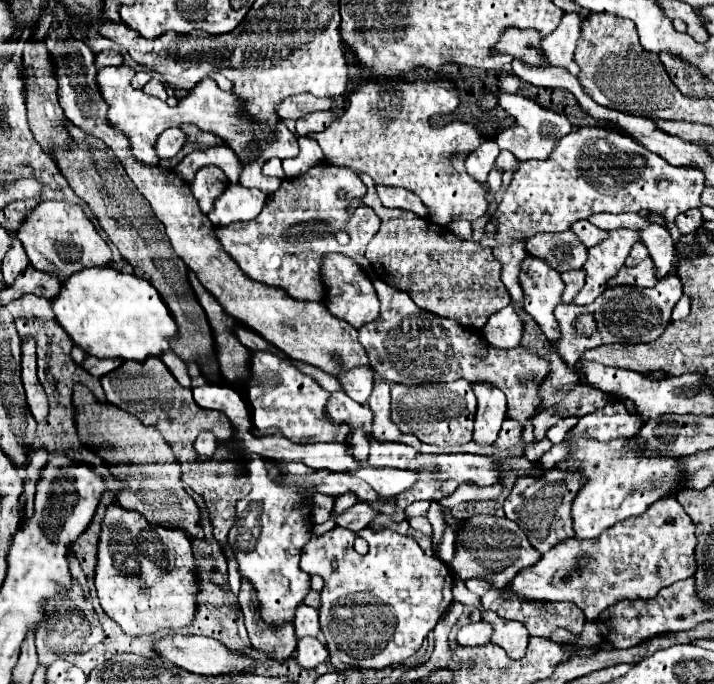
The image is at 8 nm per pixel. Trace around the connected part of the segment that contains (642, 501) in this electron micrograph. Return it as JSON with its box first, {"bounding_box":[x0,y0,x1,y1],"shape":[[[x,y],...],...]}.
{"bounding_box":[558,434,682,538],"shape":[[[566,434],[566,438],[574,440],[572,454],[566,462],[558,466],[584,470],[586,476],[586,482],[572,506],[576,538],[598,538],[598,534],[602,534],[606,528],[614,526],[616,522],[646,512],[648,506],[654,504],[658,498],[670,496],[682,480],[678,458],[644,456],[640,450],[634,450],[632,438],[614,440],[608,444],[596,442],[588,436]]]}

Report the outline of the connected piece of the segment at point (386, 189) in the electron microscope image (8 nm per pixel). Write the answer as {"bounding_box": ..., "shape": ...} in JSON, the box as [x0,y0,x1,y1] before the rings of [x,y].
{"bounding_box":[376,184,428,218],"shape":[[[376,184],[376,194],[380,196],[382,204],[386,204],[386,206],[390,206],[390,208],[412,210],[412,212],[414,212],[414,214],[418,214],[420,218],[428,218],[426,208],[424,208],[424,204],[420,202],[420,198],[418,198],[418,196],[414,196],[414,194],[410,194],[408,190]]]}

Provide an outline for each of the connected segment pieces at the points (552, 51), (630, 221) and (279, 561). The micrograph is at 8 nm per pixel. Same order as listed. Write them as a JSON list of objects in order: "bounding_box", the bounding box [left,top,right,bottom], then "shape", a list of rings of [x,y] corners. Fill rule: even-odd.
[{"bounding_box":[542,14,584,77],"shape":[[[564,14],[560,26],[542,40],[542,54],[552,66],[566,68],[574,77],[578,77],[579,67],[574,60],[574,48],[582,36],[584,18],[580,14]]]},{"bounding_box":[588,212,642,230],"shape":[[[598,212],[588,216],[588,222],[602,228],[602,230],[616,230],[616,228],[630,228],[630,226],[642,226],[640,214],[610,214],[610,212]]]},{"bounding_box":[228,458,328,626],"shape":[[[250,458],[246,460],[248,480],[252,490],[246,498],[236,502],[236,522],[230,528],[228,542],[234,546],[234,554],[238,558],[240,574],[246,576],[254,588],[258,590],[260,614],[266,622],[278,626],[286,620],[294,620],[294,610],[298,602],[310,590],[310,576],[300,570],[300,554],[302,546],[312,538],[310,530],[300,540],[300,522],[296,522],[296,506],[312,506],[304,504],[308,496],[300,488],[300,480],[316,480],[316,476],[328,476],[328,470],[312,470],[302,462],[276,462],[268,458]],[[268,464],[276,464],[280,470],[280,482],[272,480],[268,474]]]}]

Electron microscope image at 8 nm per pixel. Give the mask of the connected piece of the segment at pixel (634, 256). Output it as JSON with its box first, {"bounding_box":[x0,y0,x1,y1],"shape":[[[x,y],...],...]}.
{"bounding_box":[626,242,648,266],"shape":[[[638,242],[638,246],[634,246],[634,250],[630,252],[630,258],[626,258],[626,266],[638,266],[644,258],[648,256],[648,250],[646,250],[646,246],[642,244],[642,242]]]}

